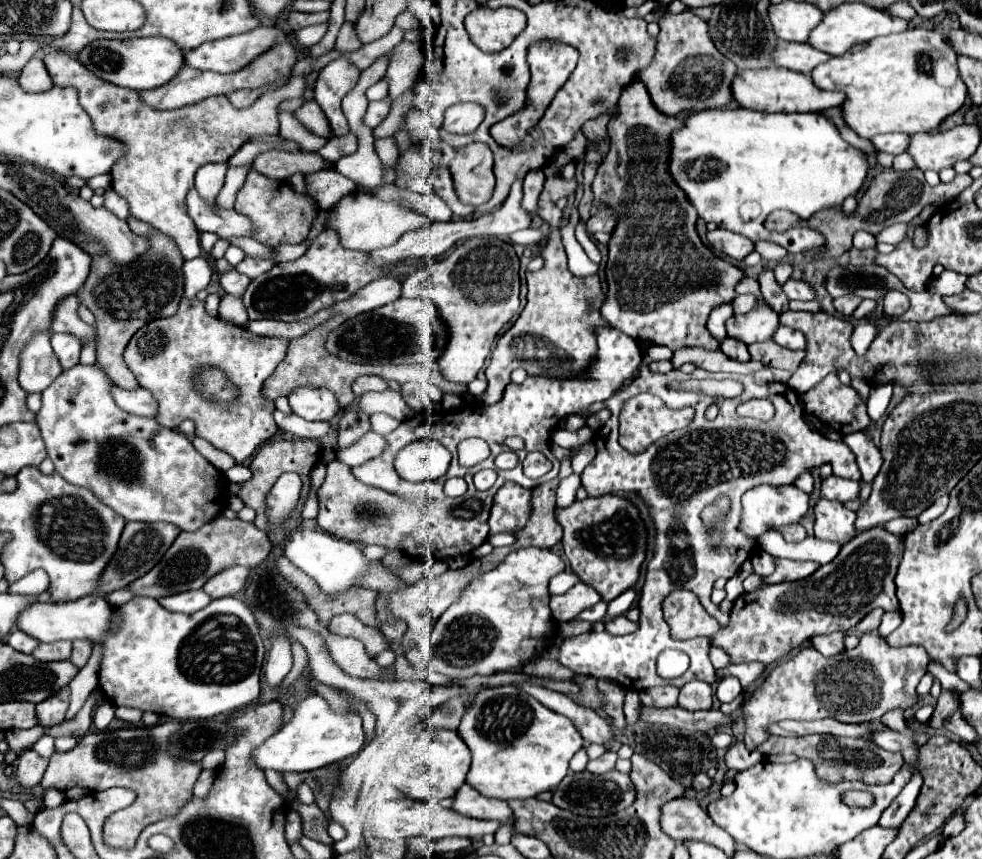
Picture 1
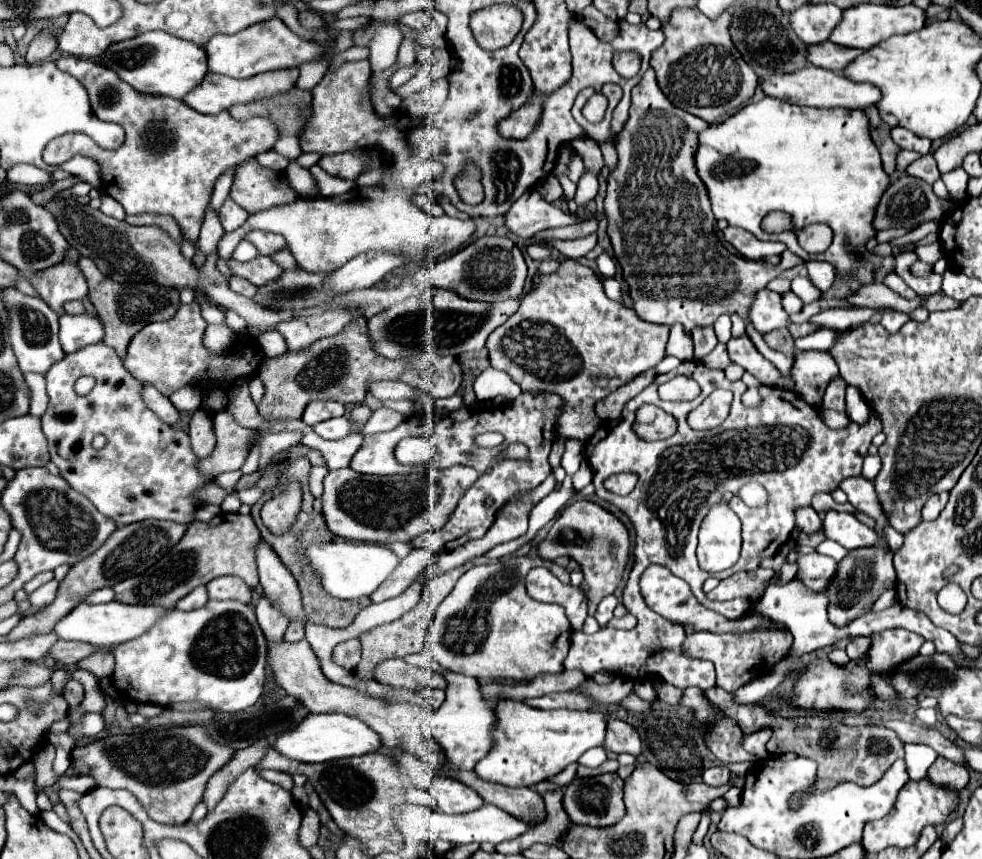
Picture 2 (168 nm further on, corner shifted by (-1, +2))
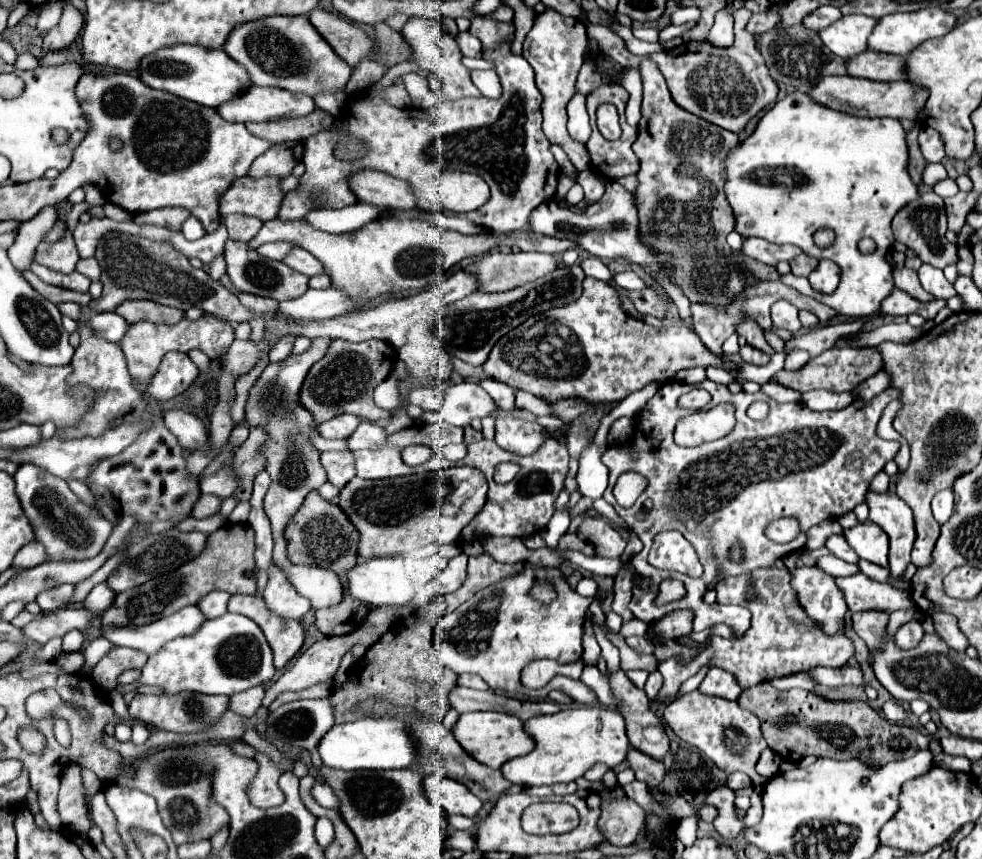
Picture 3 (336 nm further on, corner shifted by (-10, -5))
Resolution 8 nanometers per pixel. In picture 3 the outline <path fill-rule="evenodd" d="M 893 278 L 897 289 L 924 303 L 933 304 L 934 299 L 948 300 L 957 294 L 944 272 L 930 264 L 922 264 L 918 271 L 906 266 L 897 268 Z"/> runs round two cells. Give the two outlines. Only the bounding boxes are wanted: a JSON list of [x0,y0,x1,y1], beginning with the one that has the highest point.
[[917,264,957,300],[893,268,934,304]]

